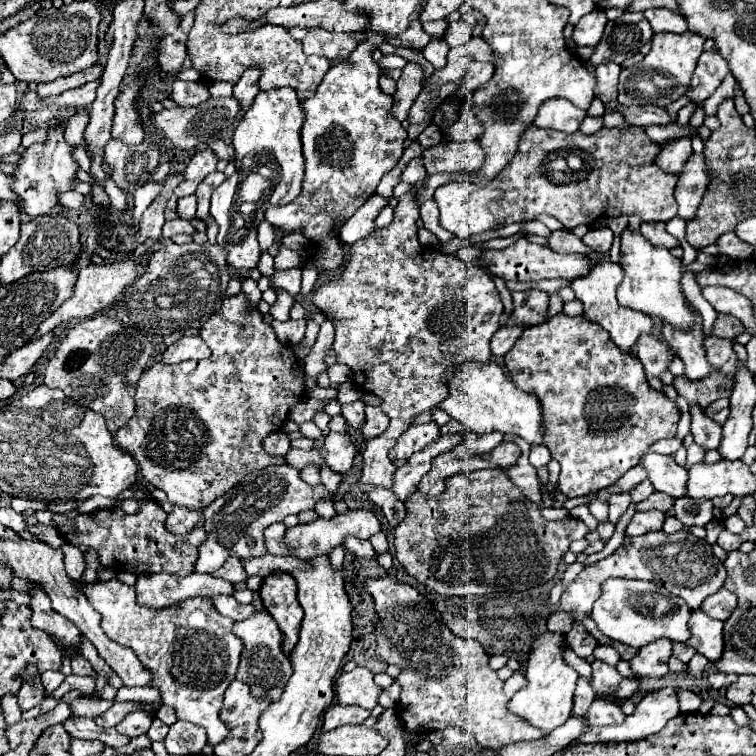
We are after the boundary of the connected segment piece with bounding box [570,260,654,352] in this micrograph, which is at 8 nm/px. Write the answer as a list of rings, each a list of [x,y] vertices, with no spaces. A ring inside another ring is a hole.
[[[598,260],[598,262],[592,264],[590,274],[576,278],[570,284],[570,288],[576,292],[576,298],[584,304],[584,316],[590,322],[600,324],[610,334],[610,338],[614,340],[614,344],[622,352],[634,352],[638,336],[640,334],[652,334],[654,322],[652,322],[650,316],[646,316],[642,312],[634,312],[632,308],[626,308],[616,300],[616,288],[622,282],[622,276],[624,276],[624,272],[622,272],[620,264],[616,264],[612,260]]]

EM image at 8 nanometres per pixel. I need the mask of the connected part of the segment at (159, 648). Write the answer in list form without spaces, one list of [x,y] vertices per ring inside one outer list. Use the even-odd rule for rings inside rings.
[[[120,580],[86,584],[84,594],[102,616],[104,634],[132,648],[144,668],[152,672],[150,686],[164,694],[162,702],[172,706],[180,720],[204,726],[208,744],[220,744],[228,734],[228,726],[220,720],[218,712],[222,696],[236,676],[242,652],[242,640],[232,634],[234,622],[218,616],[206,598],[190,598],[164,610],[142,608],[134,600],[134,586],[126,586]]]

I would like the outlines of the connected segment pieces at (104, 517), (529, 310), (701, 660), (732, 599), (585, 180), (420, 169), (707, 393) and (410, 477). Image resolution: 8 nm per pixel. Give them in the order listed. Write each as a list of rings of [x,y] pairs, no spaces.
[[[154,500],[144,502],[138,514],[132,516],[126,514],[122,508],[104,508],[88,514],[82,514],[78,510],[54,514],[54,526],[64,536],[64,540],[80,548],[80,552],[98,552],[98,562],[104,568],[114,568],[116,572],[134,572],[138,576],[150,572],[168,572],[184,578],[194,572],[198,546],[206,542],[206,532],[204,528],[194,528],[190,536],[182,538],[166,532],[164,522],[166,512]]]
[[[540,290],[512,292],[512,314],[506,316],[504,326],[536,326],[548,316],[548,294]]]
[[[696,653],[688,662],[688,674],[693,678],[702,678],[702,673],[705,669],[708,660],[701,654]]]
[[[720,588],[716,594],[708,596],[700,610],[704,614],[708,614],[710,618],[716,618],[716,620],[726,620],[726,616],[730,616],[730,612],[734,612],[736,608],[736,596],[732,592],[728,592],[726,588]]]
[[[534,126],[526,128],[526,132],[522,134],[520,142],[518,142],[518,152],[514,154],[514,158],[510,160],[510,164],[488,184],[488,186],[476,186],[476,184],[462,184],[462,182],[452,182],[452,184],[444,184],[440,188],[436,188],[434,192],[434,200],[438,204],[438,210],[440,210],[440,226],[448,232],[452,232],[454,236],[462,238],[462,240],[468,240],[472,238],[474,234],[480,234],[480,232],[486,232],[486,230],[492,230],[494,226],[498,224],[512,224],[512,222],[524,222],[524,220],[532,220],[534,216],[538,214],[552,214],[556,216],[566,230],[572,230],[574,226],[578,224],[592,224],[600,218],[616,218],[616,216],[632,216],[632,214],[638,214],[644,218],[644,222],[668,222],[670,218],[676,216],[676,200],[674,200],[674,188],[676,188],[676,182],[678,182],[678,176],[676,174],[670,174],[670,172],[664,172],[662,168],[658,168],[656,164],[656,156],[660,152],[660,144],[652,142],[646,134],[646,128],[644,126],[628,126],[628,128],[600,128],[596,134],[592,136],[586,136],[582,134],[580,130],[574,132],[574,134],[564,134],[564,132],[554,132],[554,130],[538,130]]]
[[[422,156],[410,160],[410,164],[406,166],[404,174],[402,174],[402,180],[408,182],[408,184],[416,184],[418,180],[422,180],[426,176],[426,168],[424,168],[424,160]]]
[[[708,336],[704,340],[704,348],[706,360],[710,360],[712,370],[704,380],[688,380],[686,376],[676,376],[672,382],[676,392],[688,402],[698,402],[702,408],[718,398],[730,396],[730,390],[734,386],[734,374],[738,370],[738,356],[732,346],[734,340]]]
[[[442,434],[438,440],[428,444],[424,450],[416,452],[414,456],[410,456],[406,460],[406,464],[400,466],[396,470],[396,474],[394,474],[394,488],[392,488],[392,492],[400,500],[406,500],[416,490],[416,484],[422,480],[422,476],[430,470],[432,460],[436,456],[452,450],[462,438],[464,438],[464,434]]]

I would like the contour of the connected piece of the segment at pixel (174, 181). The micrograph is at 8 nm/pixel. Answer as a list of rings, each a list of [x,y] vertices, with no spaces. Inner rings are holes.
[[[172,174],[164,182],[164,190],[156,196],[156,200],[146,208],[138,222],[138,244],[144,244],[146,240],[158,240],[162,234],[162,224],[164,224],[164,208],[166,202],[172,196],[172,190],[182,182],[182,174]]]

